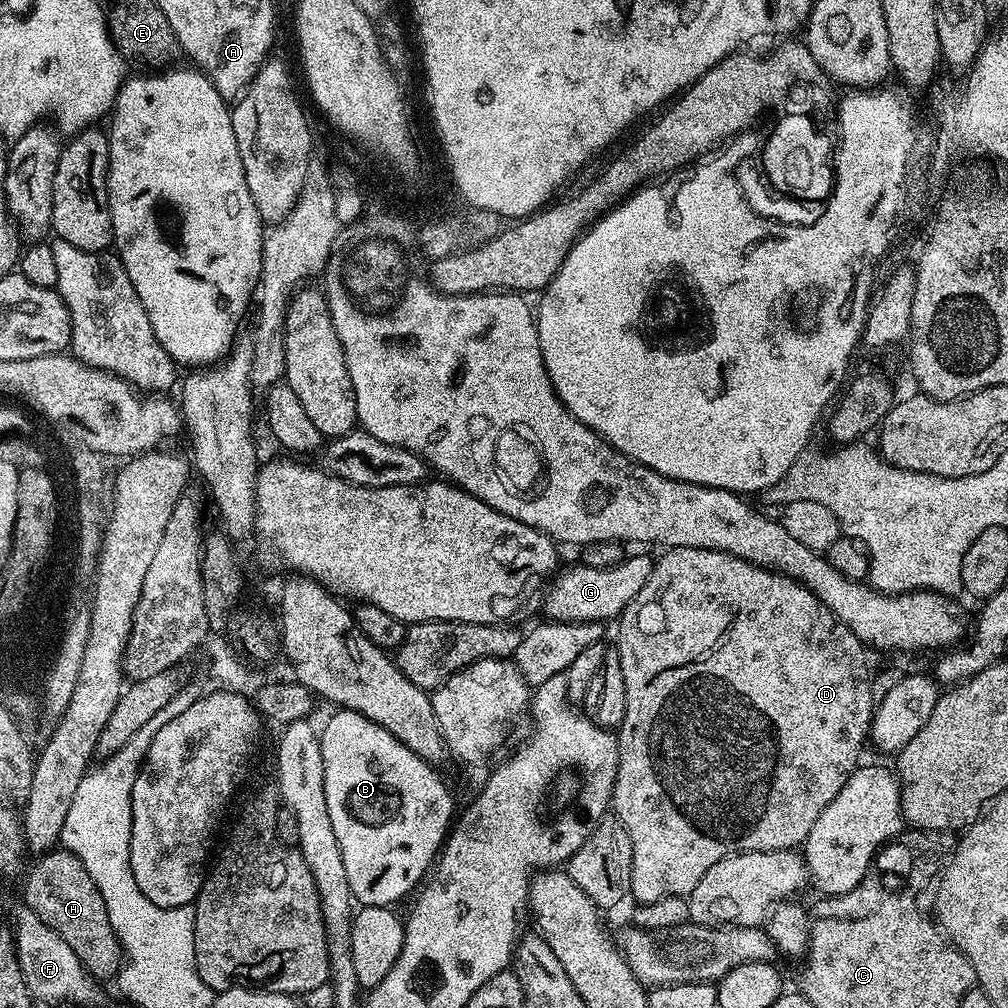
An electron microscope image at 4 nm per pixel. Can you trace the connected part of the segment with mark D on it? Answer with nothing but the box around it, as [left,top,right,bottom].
[611,548,874,906]

